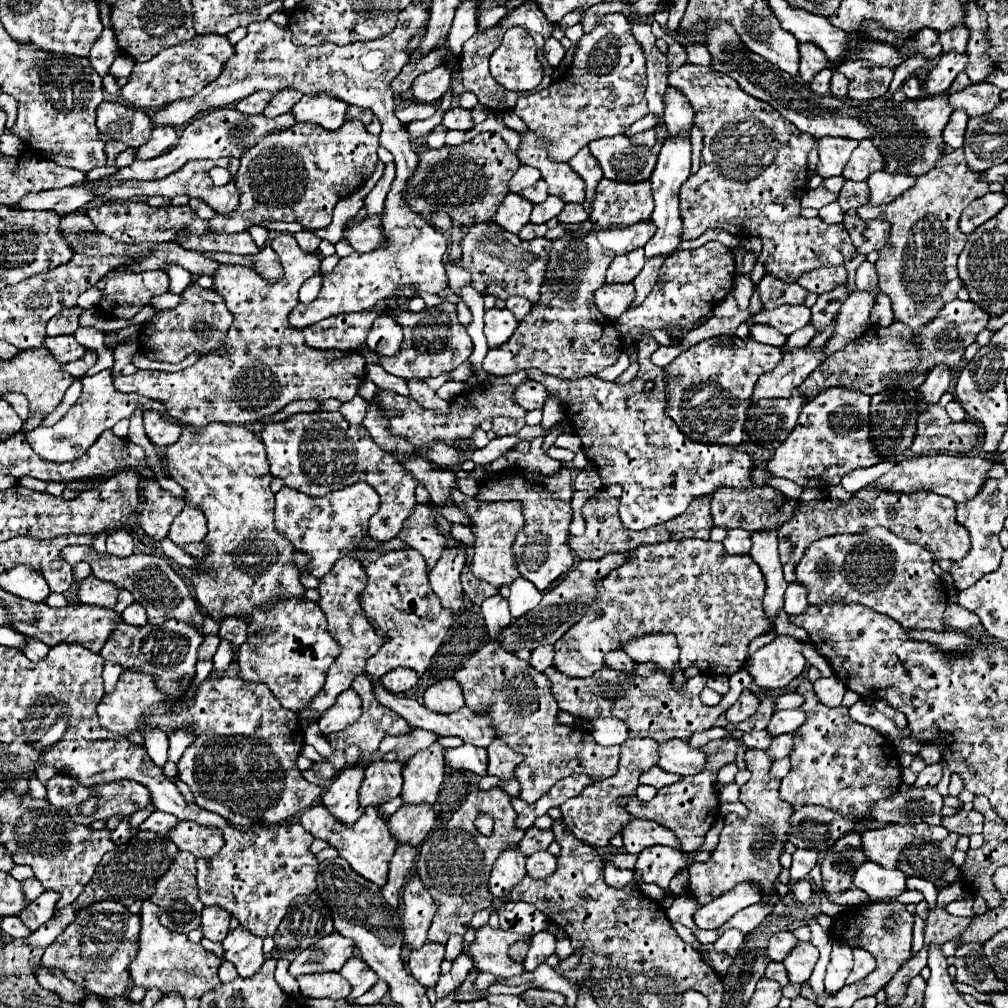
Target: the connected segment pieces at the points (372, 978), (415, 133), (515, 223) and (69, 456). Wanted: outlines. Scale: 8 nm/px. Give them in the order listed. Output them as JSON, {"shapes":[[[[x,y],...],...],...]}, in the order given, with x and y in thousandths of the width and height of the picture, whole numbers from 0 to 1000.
{"shapes":[[[[350,950],[342,956],[342,960],[338,962],[338,968],[348,976],[348,986],[346,986],[346,994],[356,990],[360,984],[364,984],[372,974],[374,974],[374,966],[358,952],[358,950]]],[[[436,103],[436,109],[434,109],[426,119],[408,121],[408,123],[404,125],[404,131],[406,131],[406,139],[408,139],[408,143],[414,143],[414,141],[416,141],[416,137],[424,135],[424,133],[434,125],[434,123],[438,123],[439,113],[441,113],[441,105],[439,105],[439,103]]],[[[503,192],[501,198],[497,200],[493,212],[489,214],[489,220],[495,222],[499,228],[515,232],[517,226],[525,220],[525,212],[527,212],[527,202],[517,196],[515,192]]],[[[104,367],[104,369],[98,369],[94,373],[84,373],[82,375],[82,391],[78,393],[78,397],[68,405],[68,409],[51,425],[45,425],[45,423],[38,423],[37,425],[25,430],[26,436],[31,444],[36,450],[39,450],[41,454],[45,456],[51,456],[51,458],[68,458],[68,456],[76,456],[76,452],[82,452],[86,448],[86,444],[104,429],[104,427],[110,427],[118,417],[122,415],[130,415],[132,409],[140,405],[140,407],[156,407],[160,413],[168,415],[166,411],[166,405],[160,397],[150,397],[150,395],[144,395],[144,393],[136,393],[136,391],[120,391],[112,385],[112,379],[110,379],[110,369]]]]}

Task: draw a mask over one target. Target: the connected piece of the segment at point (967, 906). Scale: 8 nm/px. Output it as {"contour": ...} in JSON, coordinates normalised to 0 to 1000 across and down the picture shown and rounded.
{"contour":[[[955,887],[949,893],[945,893],[943,897],[939,897],[938,903],[945,909],[965,909],[965,889]]]}

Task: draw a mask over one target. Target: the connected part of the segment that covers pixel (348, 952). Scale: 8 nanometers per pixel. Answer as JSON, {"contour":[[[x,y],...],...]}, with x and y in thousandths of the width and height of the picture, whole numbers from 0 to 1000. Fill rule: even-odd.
{"contour":[[[330,925],[314,933],[314,938],[301,942],[291,954],[287,964],[291,968],[313,966],[313,964],[336,964],[340,956],[350,948],[350,933]]]}

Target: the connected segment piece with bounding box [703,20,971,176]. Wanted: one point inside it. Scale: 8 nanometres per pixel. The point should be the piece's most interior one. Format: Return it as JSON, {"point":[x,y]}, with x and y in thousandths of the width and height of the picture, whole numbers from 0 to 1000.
{"point":[901,133]}

